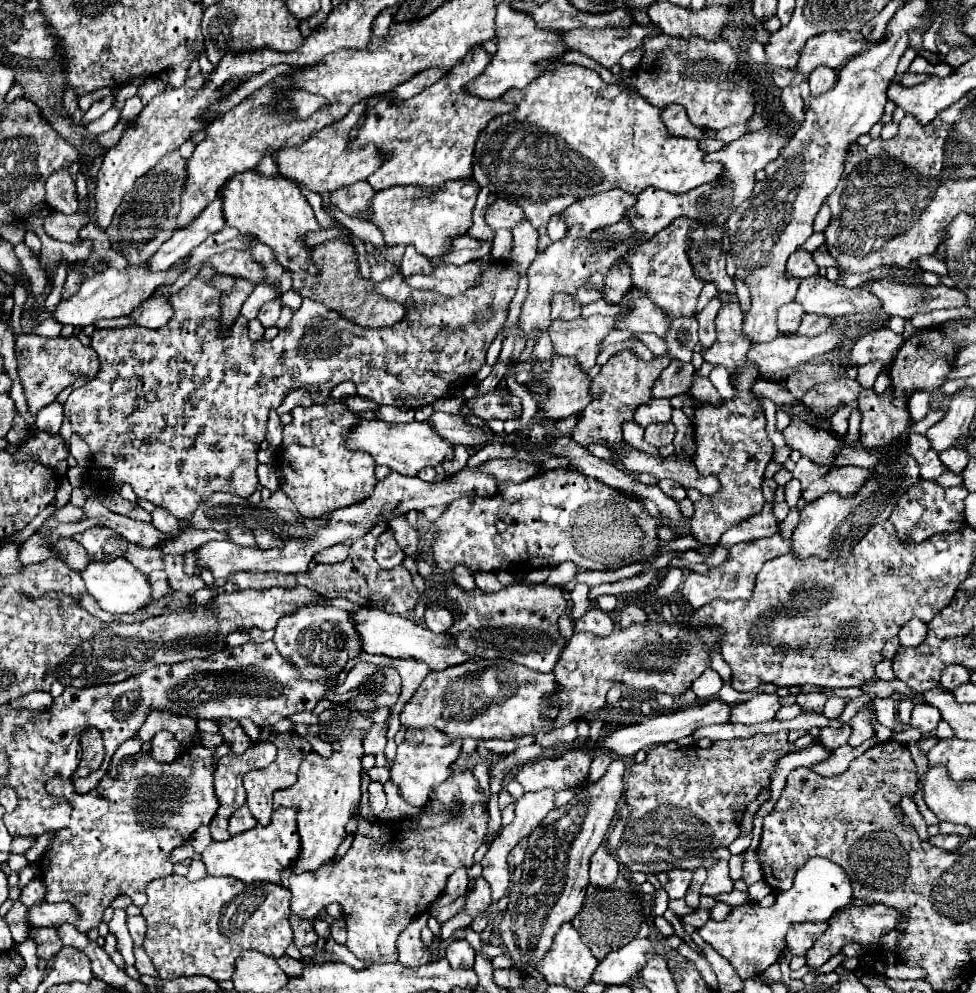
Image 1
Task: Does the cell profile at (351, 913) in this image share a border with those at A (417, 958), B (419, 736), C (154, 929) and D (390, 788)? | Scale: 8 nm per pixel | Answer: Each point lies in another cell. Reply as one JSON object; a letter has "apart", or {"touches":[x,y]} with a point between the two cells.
{"A":{"touches":[403,930]},"B":{"touches":[434,786]},"C":{"touches":[289,899]},"D":{"touches":[410,817]}}

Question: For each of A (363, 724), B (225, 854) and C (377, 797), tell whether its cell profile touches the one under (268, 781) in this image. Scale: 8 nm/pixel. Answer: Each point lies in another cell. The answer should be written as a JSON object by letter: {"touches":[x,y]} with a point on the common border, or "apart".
{"A":{"touches":[291,782]},"B":{"touches":[269,822]},"C":"apart"}

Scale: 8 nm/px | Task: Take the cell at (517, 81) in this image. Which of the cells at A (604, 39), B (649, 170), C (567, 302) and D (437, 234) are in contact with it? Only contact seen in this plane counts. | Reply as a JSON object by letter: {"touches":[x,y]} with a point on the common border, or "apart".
{"A":{"touches":[563,42]},"B":{"touches":[542,70]},"C":"apart","D":"apart"}

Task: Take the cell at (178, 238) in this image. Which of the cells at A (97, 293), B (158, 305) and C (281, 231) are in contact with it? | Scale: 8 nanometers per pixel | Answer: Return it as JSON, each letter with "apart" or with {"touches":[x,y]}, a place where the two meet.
{"A":{"touches":[166,269]},"B":"apart","C":{"touches":[222,208]}}

